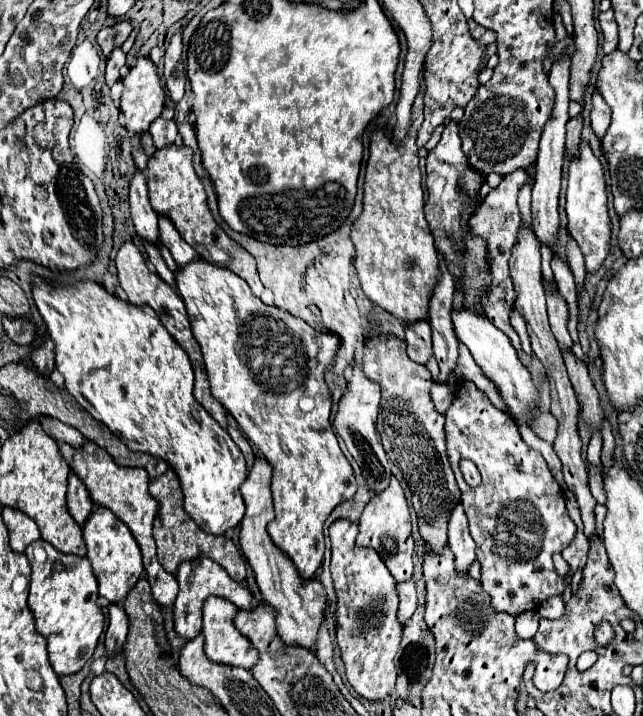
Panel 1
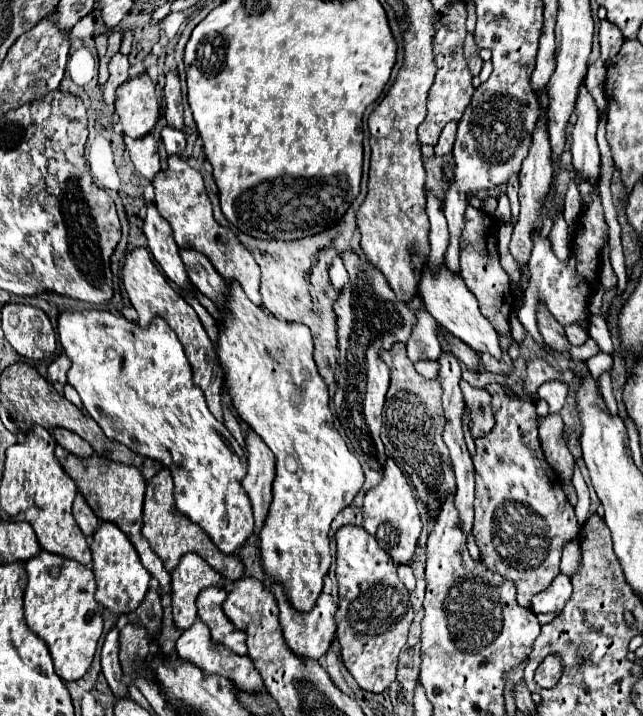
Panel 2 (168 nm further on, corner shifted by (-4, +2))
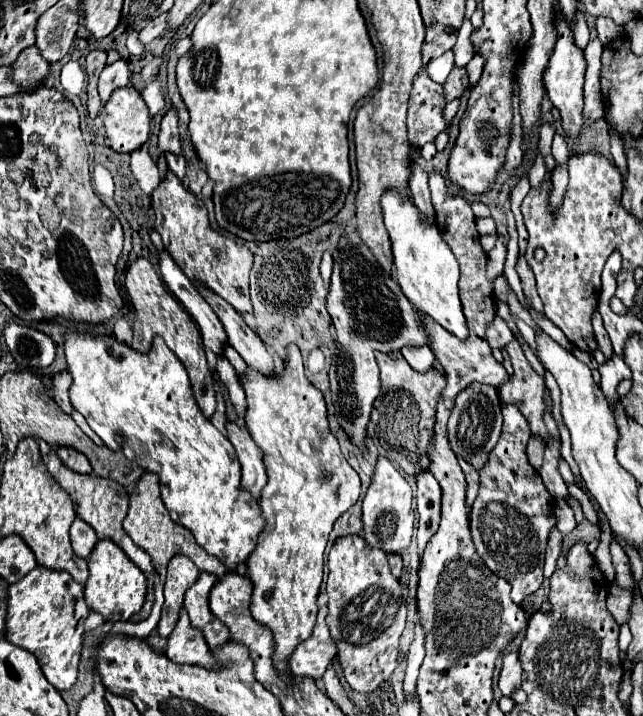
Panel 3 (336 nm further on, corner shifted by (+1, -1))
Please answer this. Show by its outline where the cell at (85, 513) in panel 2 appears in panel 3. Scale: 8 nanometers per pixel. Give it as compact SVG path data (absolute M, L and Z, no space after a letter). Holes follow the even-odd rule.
M76 517L74 523L72 523L70 539L72 539L72 549L74 549L74 553L76 553L78 557L82 557L82 559L86 559L86 557L92 553L94 545L98 543L98 537L96 537L94 529L92 529L88 523L84 523L80 517Z

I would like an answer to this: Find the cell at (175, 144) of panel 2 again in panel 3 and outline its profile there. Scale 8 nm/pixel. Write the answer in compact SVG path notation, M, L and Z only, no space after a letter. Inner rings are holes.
M166 155L166 161L168 161L168 167L170 171L180 179L180 183L184 183L184 177L186 177L186 161L182 155Z

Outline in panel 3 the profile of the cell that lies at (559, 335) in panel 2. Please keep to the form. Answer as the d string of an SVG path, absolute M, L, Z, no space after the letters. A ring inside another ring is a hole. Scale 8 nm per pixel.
M518 255L518 261L516 261L516 273L522 281L522 289L524 289L524 295L526 299L530 301L530 305L536 309L536 311L542 311L542 301L536 293L536 283L534 283L534 273L530 269L530 265L526 263L524 255Z

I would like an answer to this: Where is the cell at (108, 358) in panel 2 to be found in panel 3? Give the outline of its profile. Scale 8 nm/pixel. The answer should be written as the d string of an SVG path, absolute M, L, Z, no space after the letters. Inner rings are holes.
M68 333L66 343L68 373L74 377L70 399L76 411L84 415L92 431L112 451L122 451L126 459L136 461L142 469L158 473L160 495L172 519L192 531L210 555L218 557L230 571L246 561L258 543L258 535L266 527L262 511L258 511L252 495L240 485L240 463L230 441L198 411L192 397L188 373L180 359L166 347L162 339L154 339L148 353L138 353L114 337L92 337Z

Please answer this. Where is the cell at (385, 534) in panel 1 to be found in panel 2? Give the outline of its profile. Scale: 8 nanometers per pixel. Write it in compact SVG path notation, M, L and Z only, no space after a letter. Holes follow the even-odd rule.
M389 458L385 466L383 480L365 492L365 504L363 504L363 528L377 538L379 546L389 552L395 564L409 564L415 548L417 548L417 538L421 534L421 518L417 510L417 502L413 498L411 486L407 478L403 476L401 468Z

